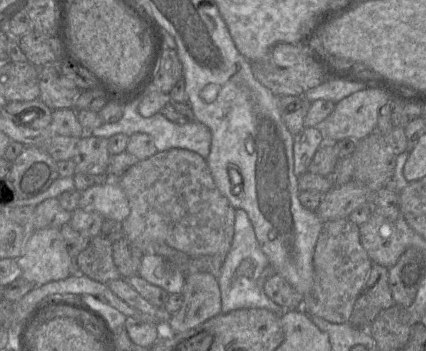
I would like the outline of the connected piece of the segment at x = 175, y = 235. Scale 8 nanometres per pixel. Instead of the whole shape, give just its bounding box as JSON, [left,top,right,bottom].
[111,148,236,258]

